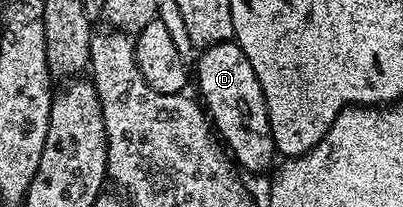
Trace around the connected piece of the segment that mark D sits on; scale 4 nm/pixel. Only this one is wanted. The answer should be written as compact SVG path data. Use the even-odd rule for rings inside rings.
M234 42L214 44L212 48L198 53L193 76L199 79L198 95L202 107L234 163L242 171L243 168L247 172L265 171L277 160L277 153L273 130L269 126L265 94L261 90L261 82L257 82L257 74L253 74L253 66L249 66L249 58L245 58L245 50Z

